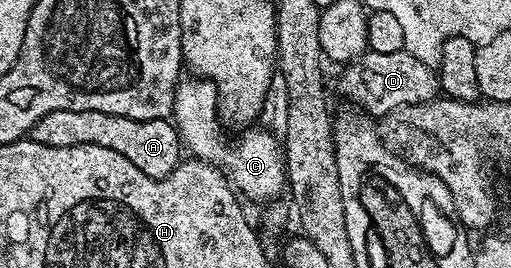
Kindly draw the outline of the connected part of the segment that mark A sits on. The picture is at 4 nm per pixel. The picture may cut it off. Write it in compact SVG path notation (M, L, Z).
M54 110L46 118L34 122L30 138L42 146L106 146L106 150L118 150L142 174L155 180L166 178L180 165L182 159L182 141L175 123L168 120L135 120L118 114L102 114L98 110Z

